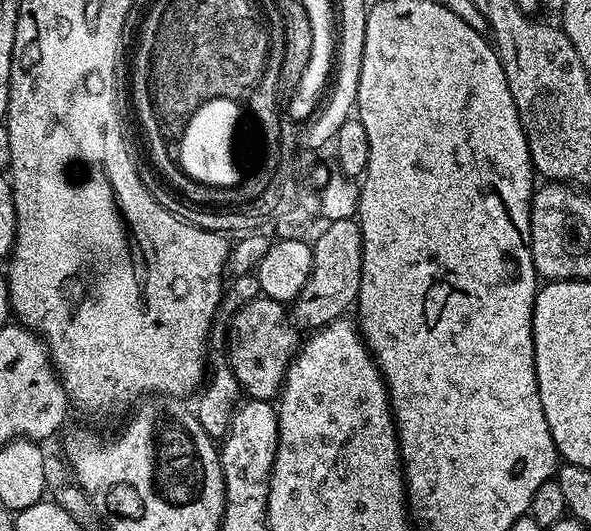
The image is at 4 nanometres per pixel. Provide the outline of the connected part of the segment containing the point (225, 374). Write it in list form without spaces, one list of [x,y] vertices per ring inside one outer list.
[[[255,273],[237,274],[225,285],[223,294],[220,295],[220,307],[216,310],[216,321],[212,323],[212,332],[210,335],[211,349],[208,351],[208,364],[206,381],[199,391],[198,397],[194,402],[194,413],[198,424],[210,435],[213,440],[223,439],[227,434],[232,417],[236,407],[242,401],[242,391],[240,381],[236,373],[230,368],[228,355],[225,350],[226,335],[228,332],[228,323],[250,300],[261,297],[260,281],[256,278]]]

